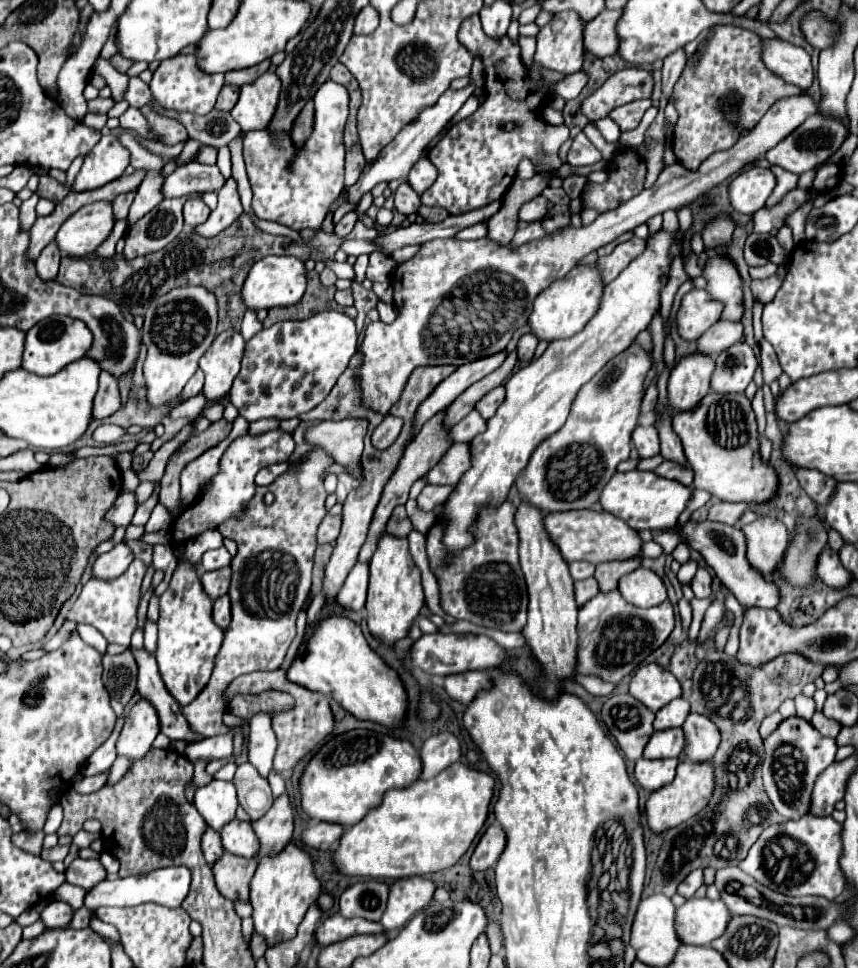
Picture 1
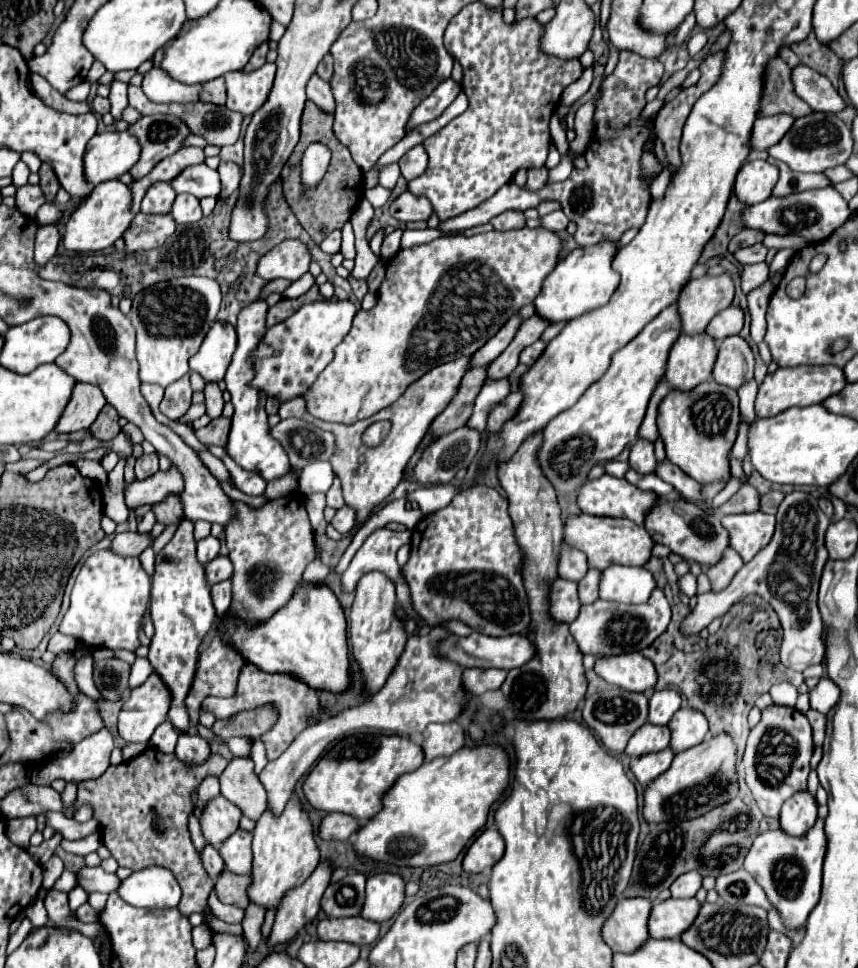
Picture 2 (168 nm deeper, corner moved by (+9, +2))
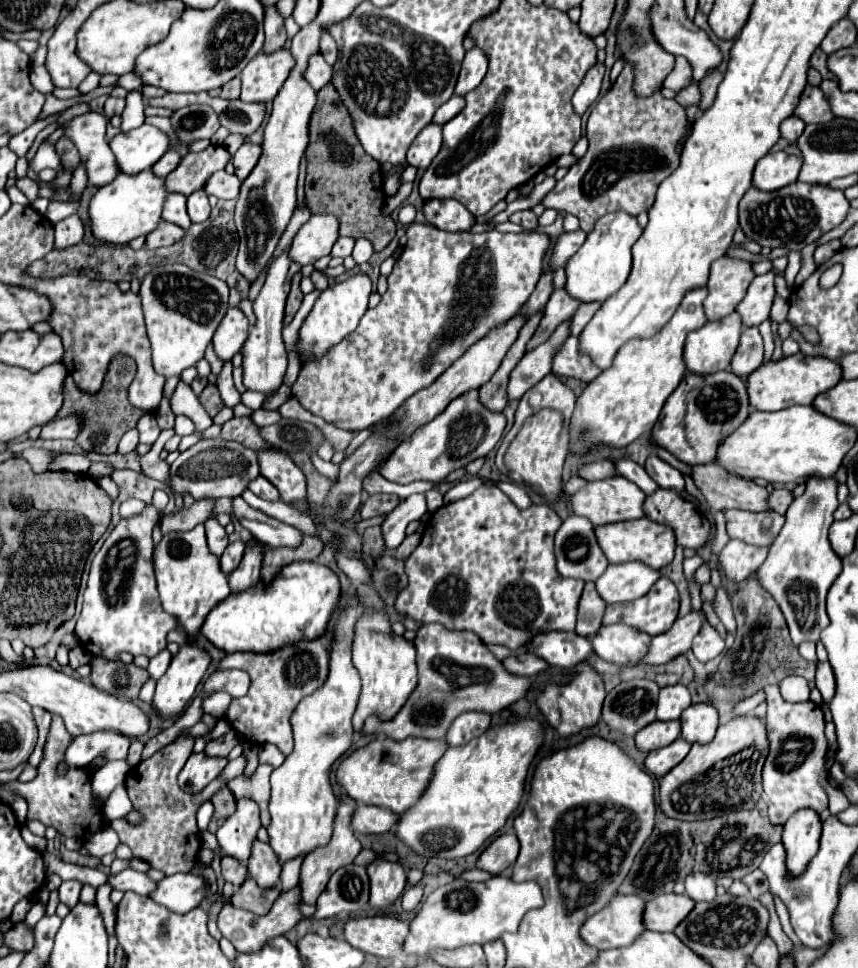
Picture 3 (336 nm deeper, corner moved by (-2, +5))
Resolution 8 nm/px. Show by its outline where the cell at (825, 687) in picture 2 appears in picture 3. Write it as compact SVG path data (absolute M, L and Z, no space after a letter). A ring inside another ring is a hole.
M817 662L817 676L815 676L817 688L823 696L823 702L831 702L835 696L835 676L829 662Z

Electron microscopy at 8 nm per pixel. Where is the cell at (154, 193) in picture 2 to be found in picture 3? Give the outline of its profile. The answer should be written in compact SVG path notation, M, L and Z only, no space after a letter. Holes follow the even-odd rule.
M169 194L167 196L167 204L163 208L163 220L165 222L173 222L177 226L181 226L183 230L187 230L191 226L191 220L187 216L187 208L185 208L185 196L179 194Z

